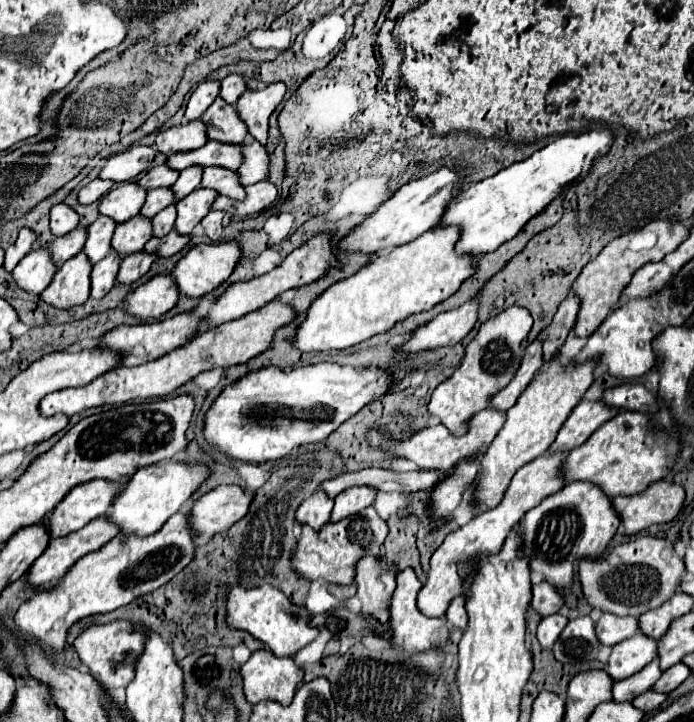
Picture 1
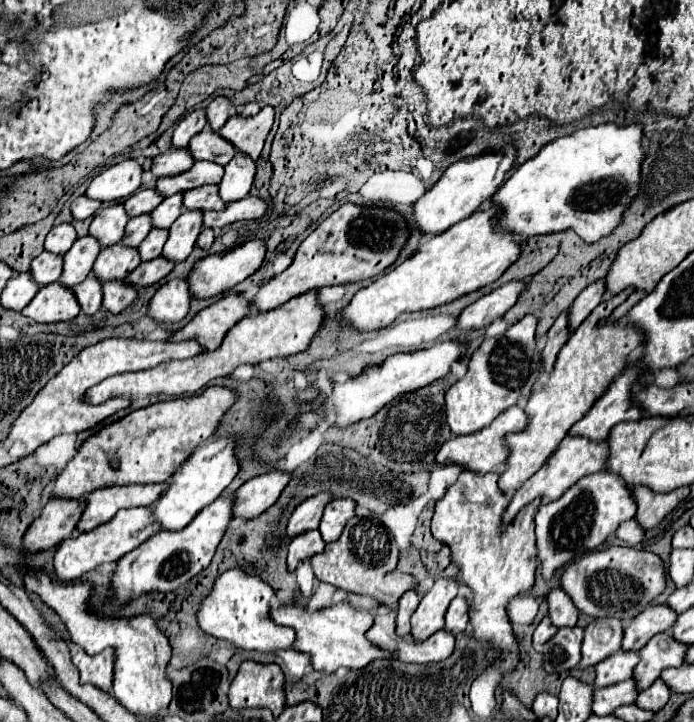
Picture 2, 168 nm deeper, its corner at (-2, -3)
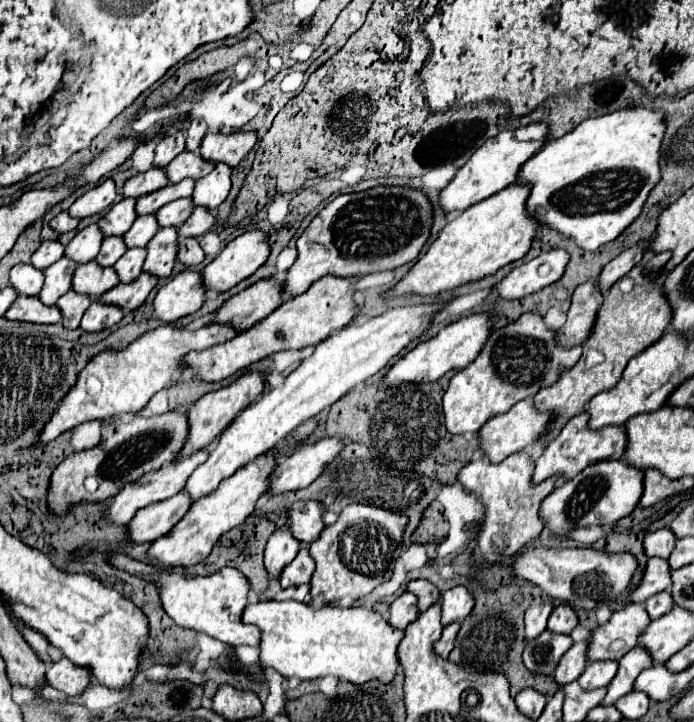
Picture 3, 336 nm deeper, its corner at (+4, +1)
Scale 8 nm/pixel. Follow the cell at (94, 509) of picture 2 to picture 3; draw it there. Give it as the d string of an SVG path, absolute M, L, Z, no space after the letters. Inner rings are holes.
M210 447L200 449L198 453L194 453L194 457L182 457L182 461L174 461L174 463L170 463L170 465L164 465L162 469L144 475L140 481L126 485L126 487L112 499L110 507L104 509L104 515L108 515L114 523L130 523L130 521L134 519L134 513L136 513L138 509L174 497L176 493L180 493L180 491L184 489L184 485L186 485L190 473L192 473L198 465L202 465L202 463L206 461L208 453L210 453Z

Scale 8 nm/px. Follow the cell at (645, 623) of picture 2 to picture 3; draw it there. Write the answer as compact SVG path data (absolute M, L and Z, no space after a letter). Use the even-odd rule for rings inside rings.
M640 603L626 605L612 613L606 625L596 627L588 641L588 661L618 661L638 643L638 633L646 629L650 617Z

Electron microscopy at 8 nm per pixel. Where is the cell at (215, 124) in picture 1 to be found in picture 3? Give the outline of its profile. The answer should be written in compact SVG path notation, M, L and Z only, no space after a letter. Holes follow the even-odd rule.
M182 151L182 153L166 167L166 177L168 177L170 183L180 183L180 181L186 179L186 177L190 177L190 179L206 177L212 169L214 169L214 165L208 163L208 161L204 161L200 155Z

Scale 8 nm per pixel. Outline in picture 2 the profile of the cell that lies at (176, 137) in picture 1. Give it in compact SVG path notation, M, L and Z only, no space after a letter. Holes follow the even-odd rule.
M188 147L184 149L168 149L152 159L152 173L154 177L164 175L178 175L182 171L188 171L194 165L192 157L188 157Z

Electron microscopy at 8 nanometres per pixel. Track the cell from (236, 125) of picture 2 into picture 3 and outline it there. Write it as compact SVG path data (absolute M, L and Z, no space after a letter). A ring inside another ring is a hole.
M208 131L202 145L200 145L200 157L204 157L210 163L226 163L230 167L236 167L248 151L256 143L256 133L232 133L232 135L222 135L222 133L212 133Z

